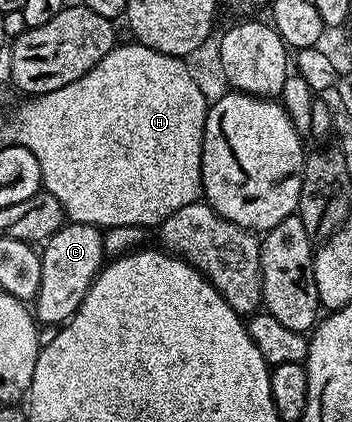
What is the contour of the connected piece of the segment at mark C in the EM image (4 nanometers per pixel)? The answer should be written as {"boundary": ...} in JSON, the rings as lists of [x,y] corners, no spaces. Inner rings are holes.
{"boundary":[[[64,223],[41,248],[41,284],[33,301],[33,315],[40,325],[62,326],[71,319],[89,286],[105,263],[104,233],[91,224]]]}

